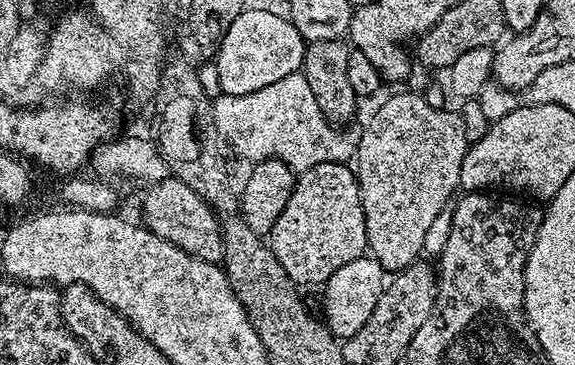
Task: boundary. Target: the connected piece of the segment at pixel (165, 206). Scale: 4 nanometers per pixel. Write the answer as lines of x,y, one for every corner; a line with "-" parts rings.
173,178
161,180
159,184
151,185
145,191
140,220
147,230
204,262
221,265
222,228
218,224
214,209
203,202
200,194
184,186
184,182

